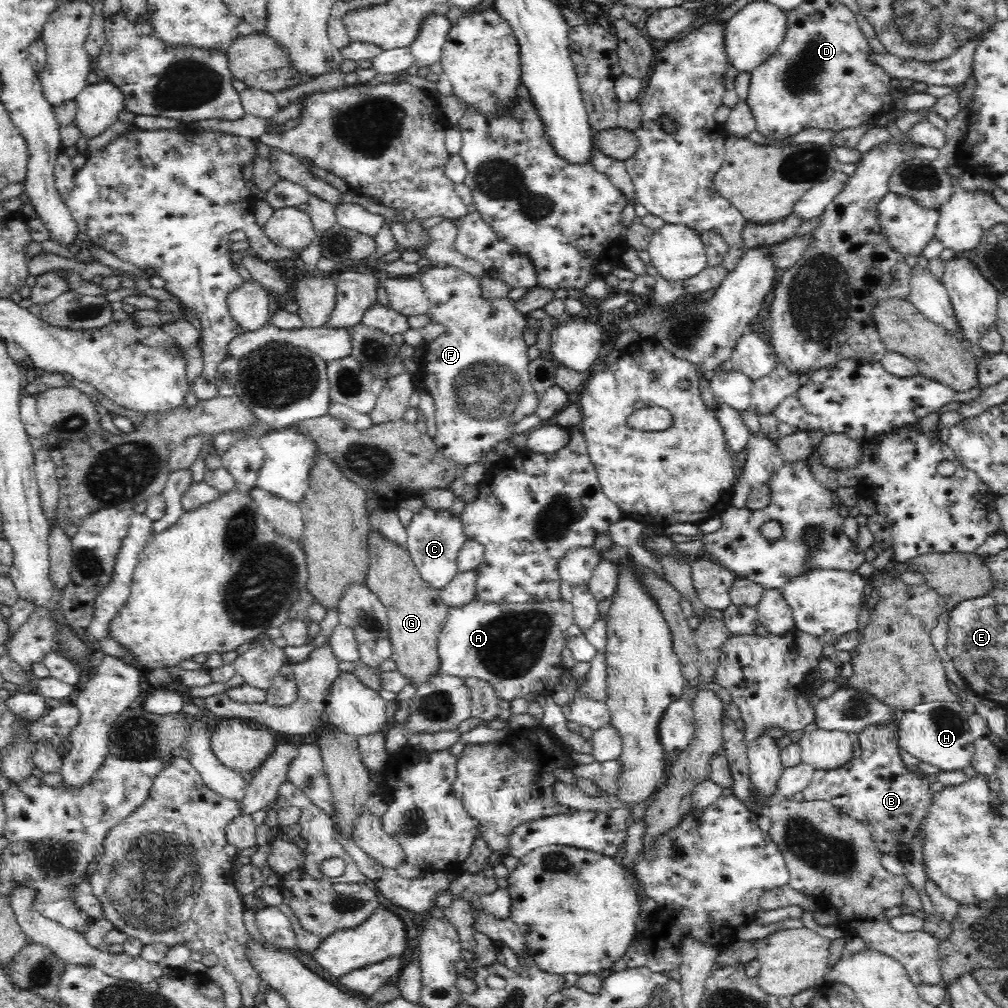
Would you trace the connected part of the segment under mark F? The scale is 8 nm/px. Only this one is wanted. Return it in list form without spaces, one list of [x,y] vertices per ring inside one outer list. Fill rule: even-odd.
[[[432,266],[421,274],[420,280],[430,299],[431,305],[427,310],[430,322],[443,324],[446,330],[423,347],[423,360],[419,366],[425,391],[432,396],[436,407],[437,431],[433,439],[448,460],[468,466],[481,462],[498,442],[513,436],[514,426],[522,418],[537,412],[539,397],[546,388],[555,385],[557,367],[542,355],[532,361],[528,358],[529,347],[524,341],[527,315],[518,312],[514,300],[505,295],[502,298],[482,298],[479,279],[453,266]]]

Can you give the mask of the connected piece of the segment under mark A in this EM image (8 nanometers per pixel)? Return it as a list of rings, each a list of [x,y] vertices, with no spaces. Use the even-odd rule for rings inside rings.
[[[475,598],[462,607],[448,610],[446,624],[438,639],[439,673],[486,681],[498,697],[506,700],[526,698],[528,694],[552,694],[552,690],[566,680],[572,671],[562,664],[562,648],[567,644],[567,629],[574,624],[573,605],[563,598],[558,601],[530,601],[523,604],[486,603]]]

